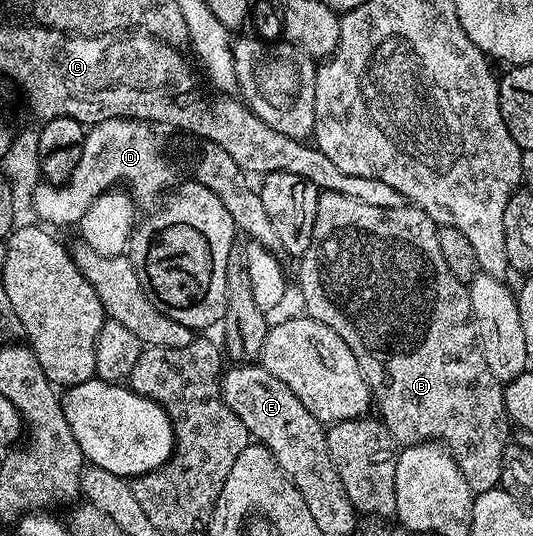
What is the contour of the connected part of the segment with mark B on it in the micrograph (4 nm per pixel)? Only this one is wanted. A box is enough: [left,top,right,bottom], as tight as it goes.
[297,191,511,492]

